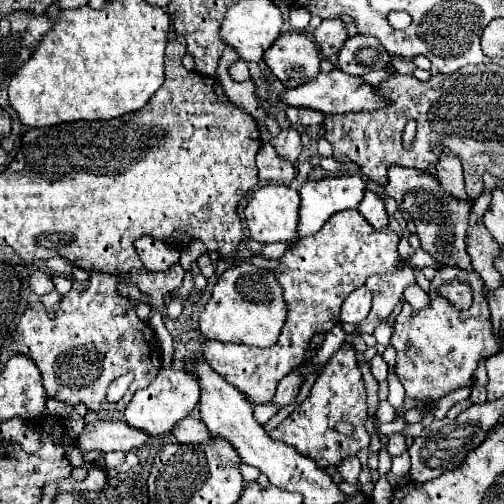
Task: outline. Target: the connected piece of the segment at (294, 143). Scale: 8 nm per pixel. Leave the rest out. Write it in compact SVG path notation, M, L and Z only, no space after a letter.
M285 128L281 130L273 140L271 144L275 146L277 150L277 156L295 164L299 160L299 154L301 154L301 140L299 140L299 132L295 128Z

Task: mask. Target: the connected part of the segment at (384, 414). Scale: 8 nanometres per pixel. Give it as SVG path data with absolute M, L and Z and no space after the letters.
M387 400L379 402L379 408L377 408L375 416L377 416L379 422L393 422L395 420L395 408Z

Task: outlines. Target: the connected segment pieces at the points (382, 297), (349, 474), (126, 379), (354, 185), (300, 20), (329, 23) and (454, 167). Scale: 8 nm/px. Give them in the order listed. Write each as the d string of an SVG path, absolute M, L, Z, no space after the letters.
M403 266L397 272L383 272L383 274L369 276L369 280L365 282L365 286L373 294L373 308L371 308L369 316L359 324L361 332L373 334L373 330L377 328L377 324L381 320L385 320L393 312L395 304L403 298L405 286L415 284L413 270L415 268L411 268L411 266Z
M359 458L343 460L341 466L339 466L339 474L341 474L343 480L349 482L349 484L355 484L355 482L357 482L359 472L361 472L361 462L359 462Z
M125 374L125 376L119 376L119 378L115 378L113 380L113 384L109 386L109 390L107 390L107 400L109 402L119 402L121 400L121 396L127 392L127 388L129 388L129 384L133 382L133 378L131 378L131 374Z
M335 176L335 178L323 178L323 180L309 180L301 186L301 206L299 206L299 224L297 224L297 236L305 238L315 234L335 212L357 208L361 202L365 190L365 180L361 176Z
M291 8L289 22L291 22L293 30L297 30L297 32L305 30L309 24L309 20L311 20L311 14L307 10L303 10L303 8Z
M339 18L333 20L323 20L319 28L313 32L317 48L323 52L323 56L333 56L339 52L341 44L347 40L345 24Z
M439 156L437 164L437 178L445 192L457 196L457 198L467 198L465 196L465 186L463 186L463 168L461 168L461 158L459 156Z

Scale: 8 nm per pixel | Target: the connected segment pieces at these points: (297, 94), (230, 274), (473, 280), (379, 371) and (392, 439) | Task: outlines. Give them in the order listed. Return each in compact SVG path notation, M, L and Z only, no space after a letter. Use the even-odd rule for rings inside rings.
M331 70L329 74L317 74L313 80L293 88L293 90L285 90L279 100L287 106L293 108L311 108L323 114L343 114L343 112L363 112L363 110L373 110L373 108L381 108L381 104L385 104L385 100L381 100L381 96L377 96L377 92L365 84L361 78L353 78L341 70Z
M239 264L221 274L213 294L199 316L199 330L207 340L247 344L247 346L273 346L285 322L285 304L281 286L271 272L249 264Z
M441 268L431 280L431 288L427 292L429 304L423 310L413 312L411 304L403 304L403 310L393 326L391 346L397 352L397 378L403 384L407 398L431 402L457 388L473 386L473 372L477 370L479 362L501 350L501 344L493 334L483 288L483 280L477 276L477 272L467 272L463 268ZM447 280L465 280L471 284L473 306L469 310L457 310L437 294L437 288Z
M377 354L373 360L371 360L371 374L381 382L387 378L387 364L385 360L381 358L381 354Z
M401 432L388 435L388 452L394 457L402 455L406 449L406 438Z

